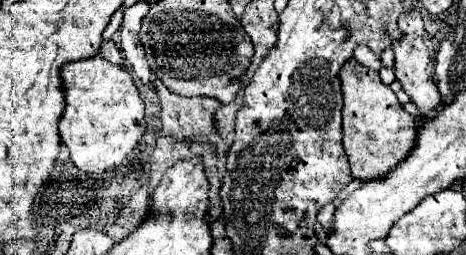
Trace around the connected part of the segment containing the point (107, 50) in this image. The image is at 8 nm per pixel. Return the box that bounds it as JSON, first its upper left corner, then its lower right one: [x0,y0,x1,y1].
[101,39,125,65]

